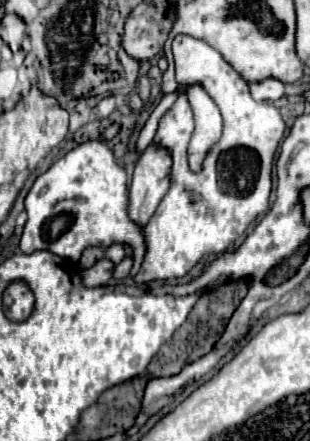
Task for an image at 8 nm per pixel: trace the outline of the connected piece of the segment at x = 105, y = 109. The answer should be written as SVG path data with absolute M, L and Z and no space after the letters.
M108 96L96 106L96 114L98 114L98 118L106 118L114 112L114 108L116 108L116 100L114 100L114 96Z

